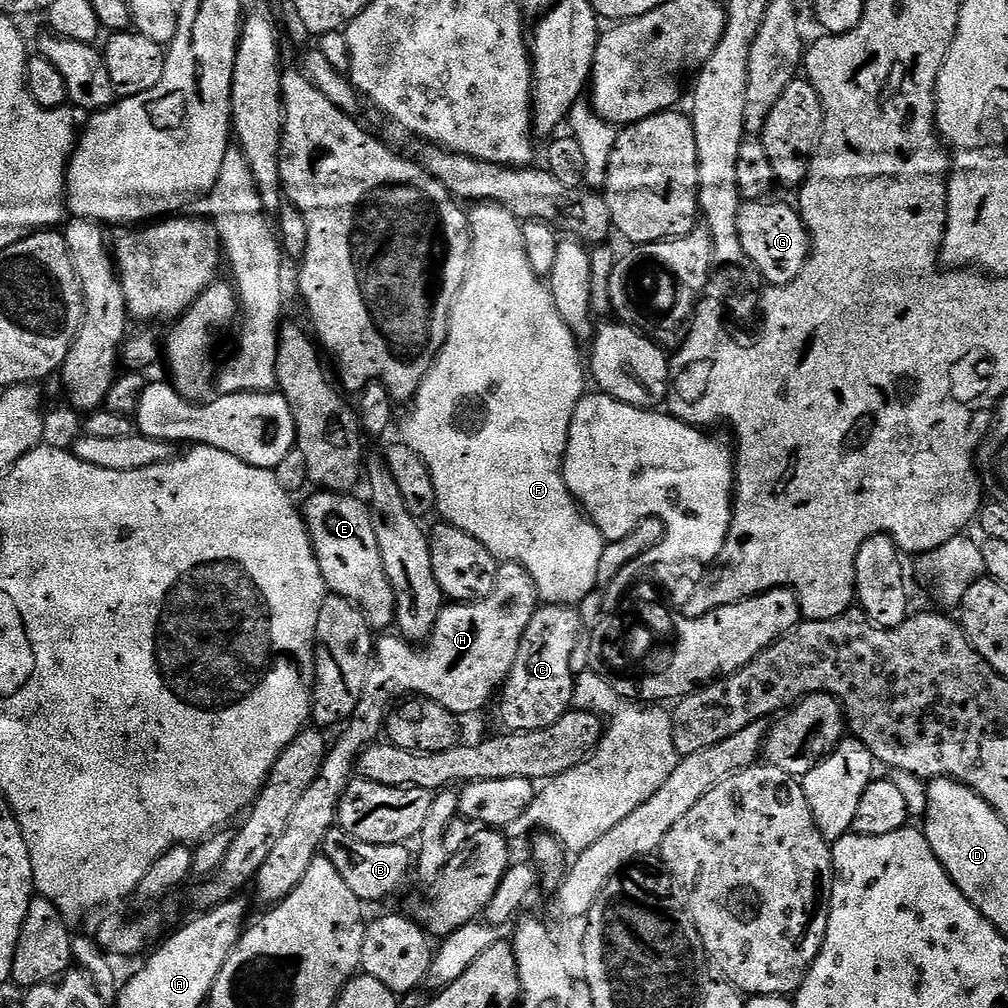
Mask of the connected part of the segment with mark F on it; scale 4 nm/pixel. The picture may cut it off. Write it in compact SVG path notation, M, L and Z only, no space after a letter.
M480 202L475 205L476 209L471 209L468 212L468 227L472 229L472 249L470 250L470 258L468 259L468 269L466 270L466 278L462 282L462 290L458 290L458 298L454 298L452 309L450 310L450 318L448 319L448 333L446 334L446 342L442 346L442 350L436 355L436 360L432 363L432 369L425 374L424 380L418 386L415 396L410 401L412 409L408 412L408 417L400 424L400 432L403 443L410 446L410 450L414 450L414 454L418 454L418 458L422 458L422 462L426 462L426 466L430 466L430 478L434 478L434 492L436 494L436 512L439 519L445 524L453 524L458 526L458 530L466 530L466 534L471 534L472 537L478 538L478 542L482 542L482 546L486 546L486 550L490 550L490 554L494 554L497 561L507 562L510 564L520 564L524 571L530 574L530 578L536 587L537 597L544 604L571 604L573 606L579 605L580 601L584 600L588 595L598 588L598 561L602 558L602 550L605 546L604 535L601 534L592 521L584 515L581 507L577 504L575 498L570 494L570 490L564 481L564 451L568 445L568 435L570 434L570 422L574 418L574 410L578 406L578 402L586 394L586 387L584 388L584 376L586 380L586 364L580 361L580 352L576 349L578 338L573 335L572 331L566 322L562 322L562 318L558 314L558 306L554 306L554 298L552 297L552 290L547 283L539 276L534 274L534 270L530 266L530 258L526 258L526 250L522 246L522 230L520 229L521 221L517 220L515 216L502 207L501 204L489 204L487 202Z

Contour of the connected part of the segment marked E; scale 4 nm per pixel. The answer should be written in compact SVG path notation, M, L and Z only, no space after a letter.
M323 490L313 493L302 504L302 515L327 591L334 596L348 597L364 613L372 629L391 629L396 623L396 599L382 566L382 550L378 538L374 538L374 522L367 503L363 499L355 500L352 494Z

